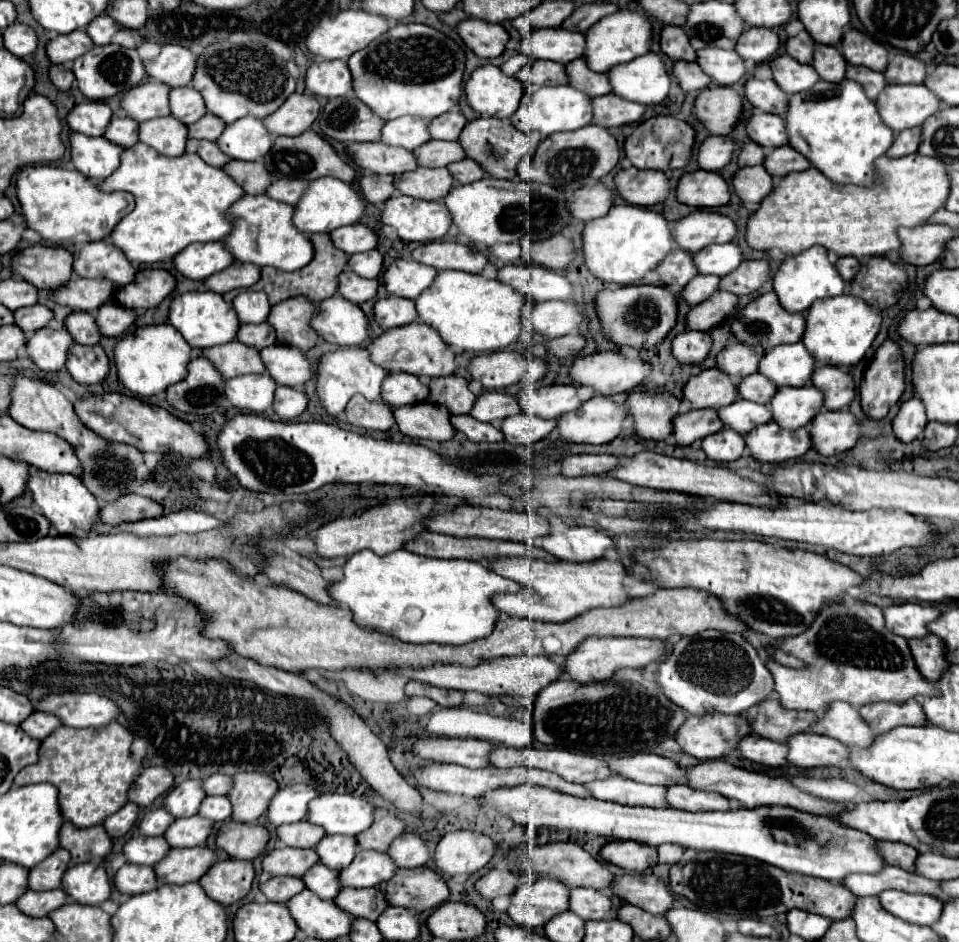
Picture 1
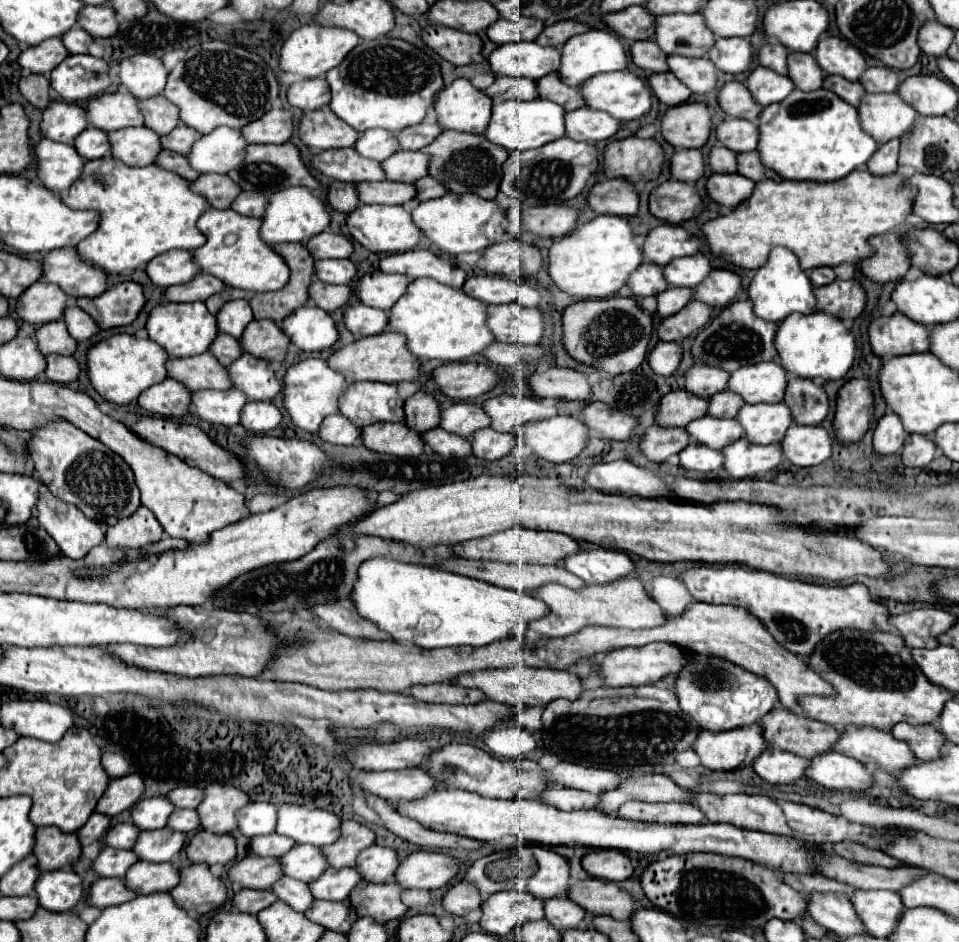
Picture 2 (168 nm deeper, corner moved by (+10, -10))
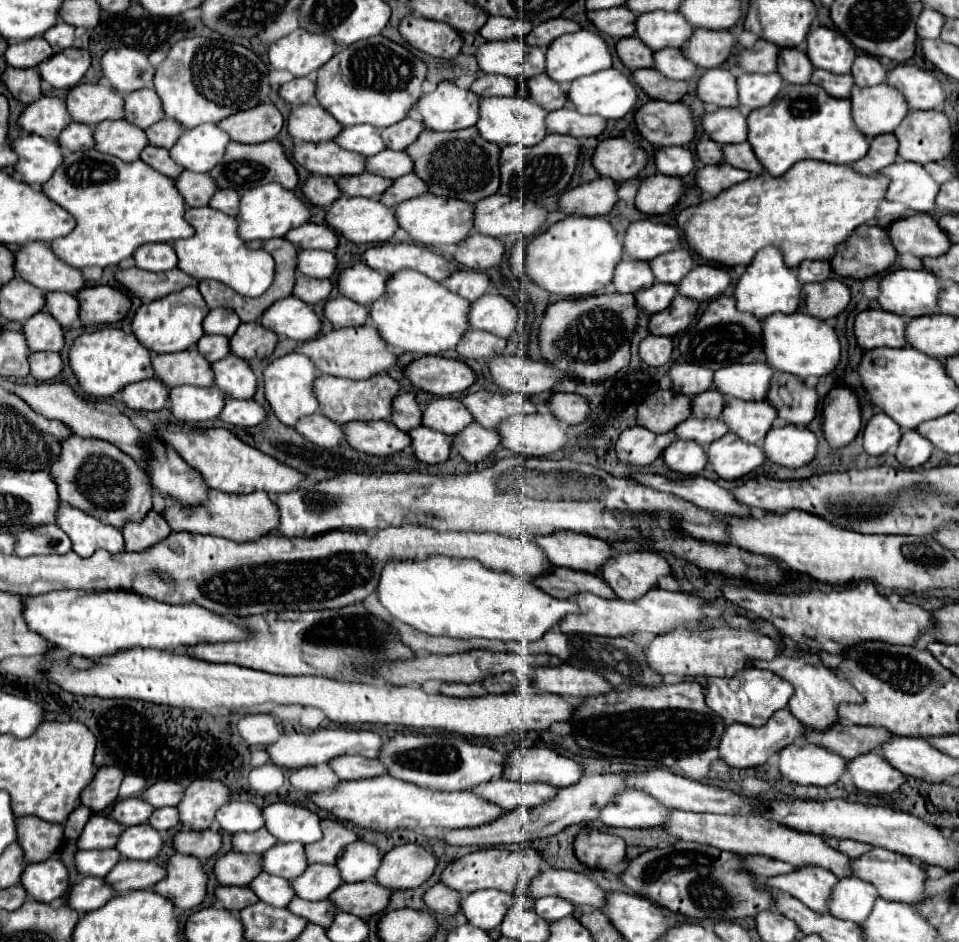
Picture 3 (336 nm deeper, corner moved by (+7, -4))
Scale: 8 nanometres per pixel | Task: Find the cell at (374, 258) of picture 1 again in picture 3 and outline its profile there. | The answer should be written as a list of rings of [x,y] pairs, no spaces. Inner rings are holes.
[[[301,250],[297,254],[297,270],[309,278],[329,278],[337,266],[335,254],[325,250]]]

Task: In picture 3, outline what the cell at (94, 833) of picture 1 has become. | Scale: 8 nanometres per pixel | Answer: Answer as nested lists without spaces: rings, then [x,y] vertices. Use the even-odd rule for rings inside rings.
[[[21,816],[21,818],[17,818],[17,842],[23,848],[23,858],[27,864],[43,862],[43,860],[51,858],[63,842],[61,824],[51,824],[51,822],[45,822],[41,818],[35,818],[35,816]]]

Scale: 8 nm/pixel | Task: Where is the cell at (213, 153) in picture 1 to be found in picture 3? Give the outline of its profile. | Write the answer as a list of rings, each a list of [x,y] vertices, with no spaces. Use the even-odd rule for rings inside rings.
[[[147,146],[145,148],[145,152],[141,152],[141,156],[139,156],[145,164],[149,164],[149,166],[153,166],[157,172],[161,172],[161,174],[165,174],[165,176],[169,176],[171,180],[175,180],[181,172],[183,172],[183,168],[179,166],[179,164],[175,164],[171,158],[169,158],[169,154],[167,154],[167,150],[165,148],[155,148],[155,146]]]

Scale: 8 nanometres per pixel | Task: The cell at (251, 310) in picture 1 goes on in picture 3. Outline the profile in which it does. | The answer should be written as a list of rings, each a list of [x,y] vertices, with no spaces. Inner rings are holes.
[[[215,308],[205,316],[203,330],[205,330],[205,334],[223,334],[223,336],[231,338],[231,334],[237,330],[239,324],[241,324],[241,320],[237,318],[237,314],[233,314],[233,310]]]

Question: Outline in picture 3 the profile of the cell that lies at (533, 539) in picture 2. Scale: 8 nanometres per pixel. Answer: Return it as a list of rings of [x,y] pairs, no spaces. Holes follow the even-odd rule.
[[[557,532],[551,536],[541,536],[535,542],[547,552],[553,566],[569,566],[573,570],[599,574],[601,566],[615,556],[611,544],[605,540],[577,532]]]

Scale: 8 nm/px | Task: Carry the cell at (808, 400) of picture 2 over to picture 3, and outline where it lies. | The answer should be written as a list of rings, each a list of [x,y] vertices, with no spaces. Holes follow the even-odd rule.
[[[785,372],[773,374],[773,386],[765,400],[777,410],[779,420],[795,426],[807,426],[817,412],[815,388],[807,388],[801,378]]]

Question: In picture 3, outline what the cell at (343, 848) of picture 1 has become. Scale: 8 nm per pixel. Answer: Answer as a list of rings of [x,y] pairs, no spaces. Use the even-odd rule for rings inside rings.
[[[301,842],[275,844],[265,854],[261,854],[261,868],[267,874],[275,874],[281,878],[297,878],[307,868],[305,846]]]

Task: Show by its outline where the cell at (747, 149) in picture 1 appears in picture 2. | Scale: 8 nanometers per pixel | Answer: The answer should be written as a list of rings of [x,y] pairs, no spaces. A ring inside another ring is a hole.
[[[714,146],[710,152],[710,166],[718,174],[732,174],[738,172],[738,160],[736,152],[730,152],[724,146]]]

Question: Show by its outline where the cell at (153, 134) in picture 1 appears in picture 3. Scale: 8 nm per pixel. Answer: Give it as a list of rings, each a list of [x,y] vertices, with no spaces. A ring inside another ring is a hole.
[[[105,120],[93,126],[93,140],[95,150],[117,156],[125,162],[137,160],[141,150],[149,144],[141,128],[123,120]]]

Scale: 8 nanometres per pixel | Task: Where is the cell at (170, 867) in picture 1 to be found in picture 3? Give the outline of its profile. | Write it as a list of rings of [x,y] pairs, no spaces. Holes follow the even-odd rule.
[[[121,860],[105,876],[105,882],[113,886],[117,894],[125,894],[131,890],[153,888],[161,878],[165,878],[165,868],[153,860]]]

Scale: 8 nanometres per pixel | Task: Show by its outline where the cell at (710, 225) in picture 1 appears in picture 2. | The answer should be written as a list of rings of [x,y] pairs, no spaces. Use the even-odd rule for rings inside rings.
[[[660,224],[658,228],[648,232],[644,242],[644,256],[658,266],[666,266],[674,258],[694,256],[696,252],[700,252],[700,248],[702,240],[686,228]]]

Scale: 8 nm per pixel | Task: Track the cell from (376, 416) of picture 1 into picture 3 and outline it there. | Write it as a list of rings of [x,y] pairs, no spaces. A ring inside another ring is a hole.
[[[311,414],[301,418],[295,424],[295,430],[307,438],[309,442],[321,446],[321,448],[333,448],[343,440],[343,430],[339,424],[331,422],[329,418],[325,418],[323,414]]]

